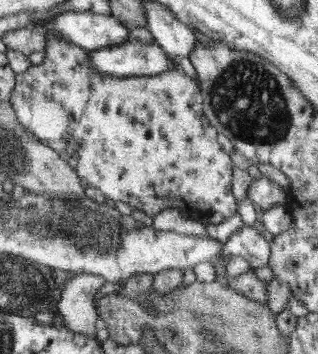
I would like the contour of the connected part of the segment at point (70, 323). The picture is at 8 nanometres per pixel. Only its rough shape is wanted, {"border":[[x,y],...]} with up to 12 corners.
{"border":[[77,273],[55,313],[71,332],[95,336],[95,293],[105,278]]}

